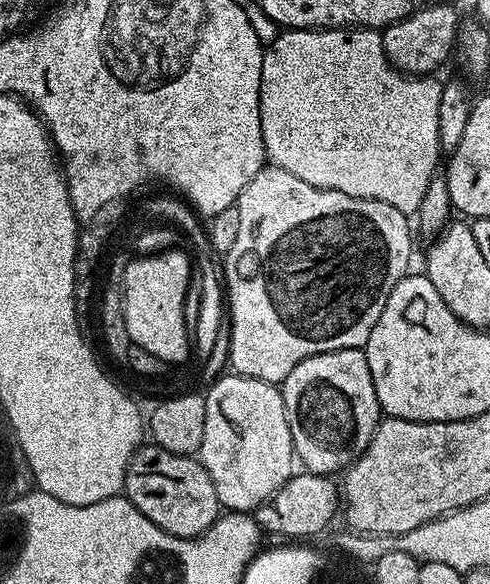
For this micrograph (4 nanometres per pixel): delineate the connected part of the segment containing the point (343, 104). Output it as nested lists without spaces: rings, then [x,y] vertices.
[[[292,28],[277,34],[279,36],[271,44],[269,41],[265,45],[260,70],[260,130],[264,138],[267,161],[275,168],[288,170],[288,174],[296,174],[296,178],[300,178],[300,182],[308,182],[308,186],[340,190],[340,194],[388,202],[388,206],[396,206],[396,210],[401,212],[417,213],[430,180],[436,176],[434,170],[440,166],[438,121],[443,81],[434,80],[438,78],[433,75],[409,77],[392,67],[384,54],[381,31],[372,28]]]

